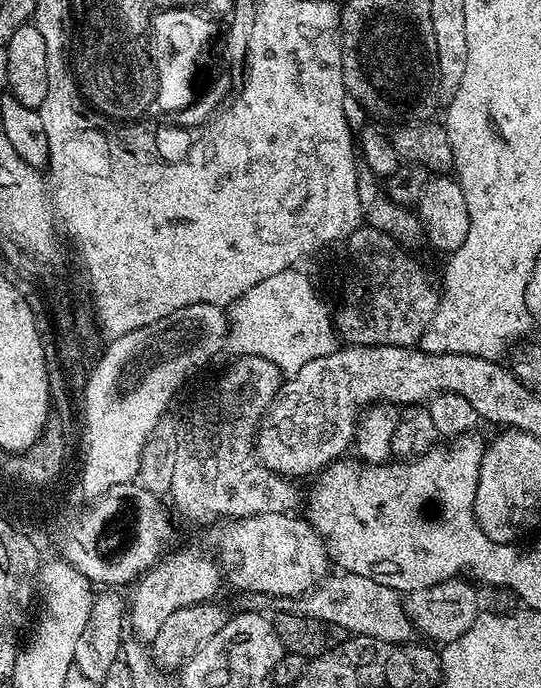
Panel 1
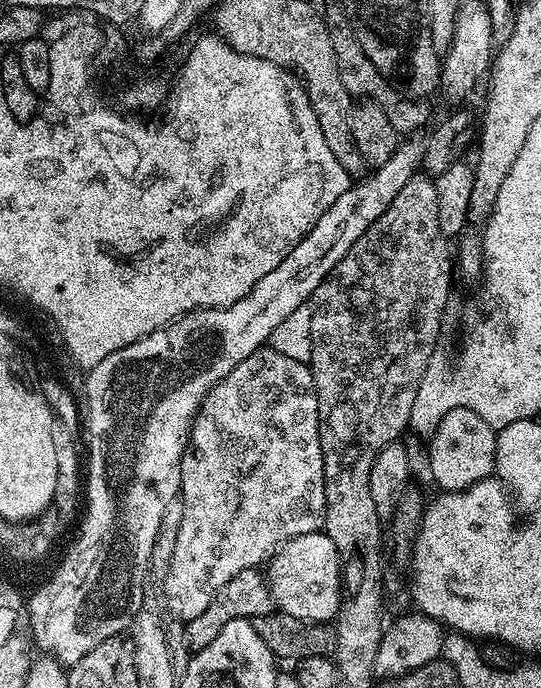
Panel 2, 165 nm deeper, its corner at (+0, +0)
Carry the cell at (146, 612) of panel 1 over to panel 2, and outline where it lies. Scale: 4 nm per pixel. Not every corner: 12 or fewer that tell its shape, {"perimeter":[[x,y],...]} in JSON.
{"perimeter":[[265,346],[200,403],[162,581],[187,622],[321,531],[312,369]]}

